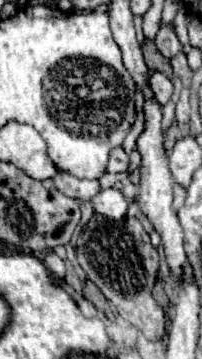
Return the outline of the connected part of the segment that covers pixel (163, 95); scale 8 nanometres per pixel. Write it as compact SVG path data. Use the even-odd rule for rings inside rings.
M153 72L153 76L151 76L149 82L151 82L151 88L153 88L159 104L161 104L161 106L167 104L167 100L169 100L171 94L173 94L173 82L171 82L165 74L161 74L161 72Z

